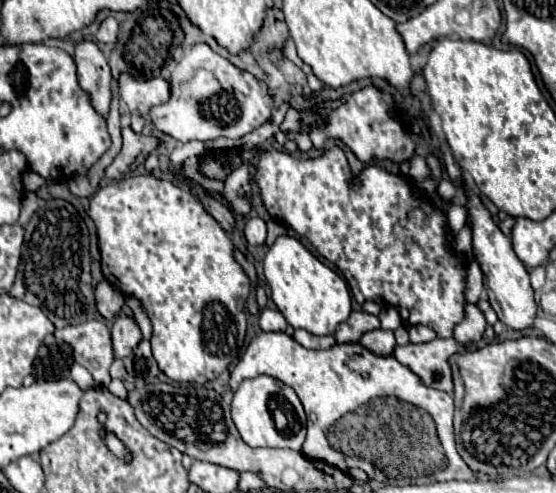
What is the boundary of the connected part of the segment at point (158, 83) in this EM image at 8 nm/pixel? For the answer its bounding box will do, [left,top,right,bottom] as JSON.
[119,74,171,134]

